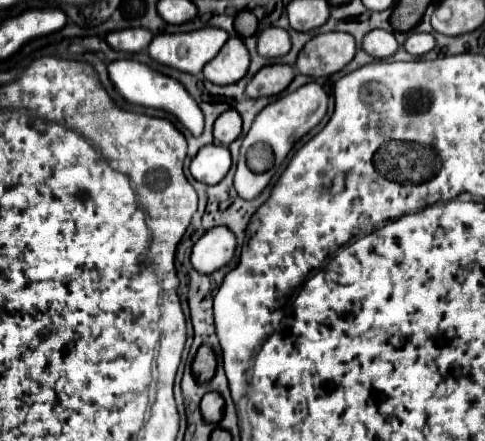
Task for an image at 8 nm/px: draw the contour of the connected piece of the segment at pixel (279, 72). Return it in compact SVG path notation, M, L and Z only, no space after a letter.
M267 65L251 79L251 83L247 85L247 95L251 99L279 95L283 89L287 89L293 77L295 71L289 65Z

